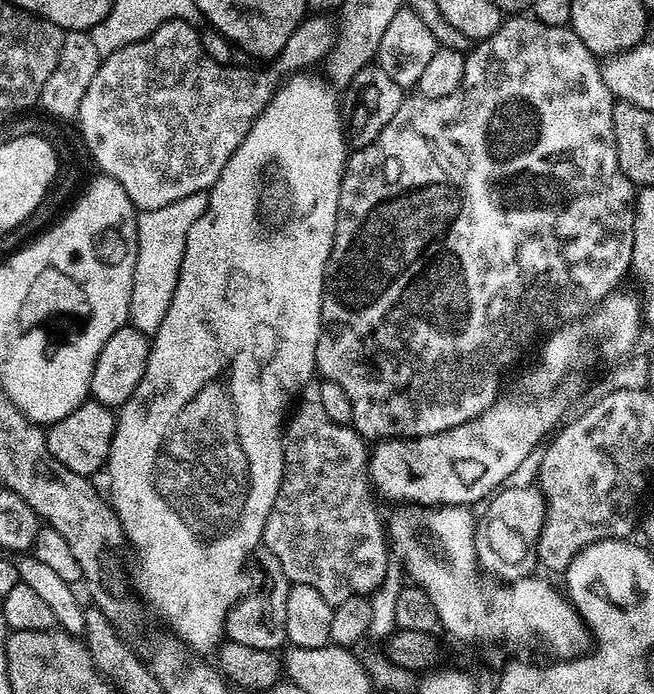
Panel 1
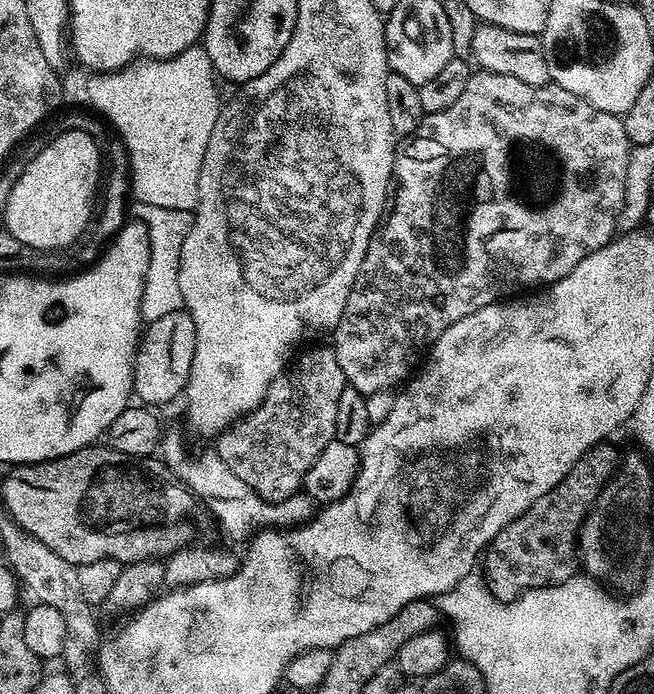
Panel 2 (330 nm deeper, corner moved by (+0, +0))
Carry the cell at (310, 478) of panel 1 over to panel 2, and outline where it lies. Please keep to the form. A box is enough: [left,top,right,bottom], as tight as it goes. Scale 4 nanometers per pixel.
[214,347,346,500]

